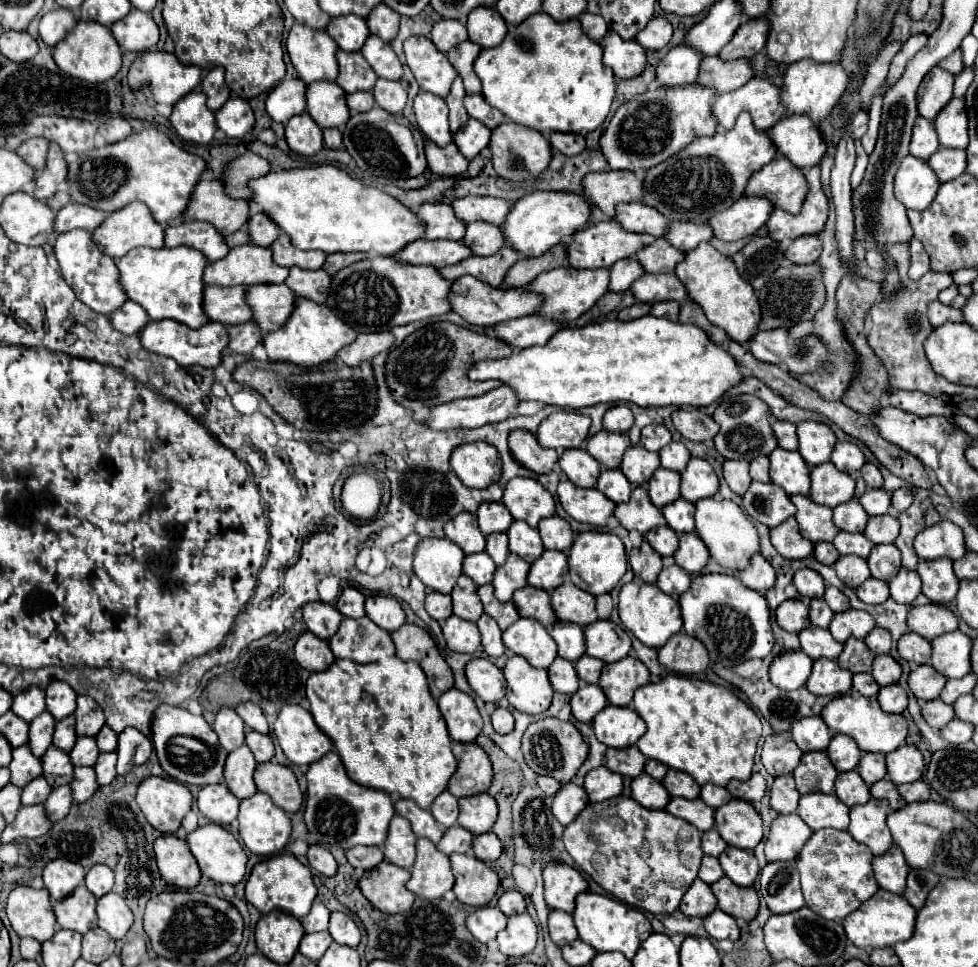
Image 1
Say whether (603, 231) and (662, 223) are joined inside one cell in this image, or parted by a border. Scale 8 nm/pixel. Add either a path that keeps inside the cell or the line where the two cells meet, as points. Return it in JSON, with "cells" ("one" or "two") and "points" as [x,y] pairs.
{"cells":"two","points":[[615,219],[616,222],[620,222],[620,224],[626,230],[637,233],[651,234],[653,237],[656,238]]}

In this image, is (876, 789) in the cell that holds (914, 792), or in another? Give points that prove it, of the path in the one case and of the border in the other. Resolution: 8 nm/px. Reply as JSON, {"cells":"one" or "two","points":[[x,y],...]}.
{"cells":"two","points":[[897,787],[900,796],[907,803]]}

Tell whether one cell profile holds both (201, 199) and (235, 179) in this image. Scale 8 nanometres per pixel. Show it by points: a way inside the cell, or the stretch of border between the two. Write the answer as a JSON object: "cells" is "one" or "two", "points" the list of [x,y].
{"cells":"two","points":[[223,179],[225,184],[225,191],[232,198],[249,201]]}

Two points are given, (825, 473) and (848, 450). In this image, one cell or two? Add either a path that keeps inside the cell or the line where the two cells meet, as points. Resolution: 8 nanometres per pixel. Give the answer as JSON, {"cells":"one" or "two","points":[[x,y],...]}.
{"cells":"two","points":[[831,461],[834,463],[834,466],[836,466],[838,470],[842,470],[842,472],[847,472],[848,474],[856,476]]}

